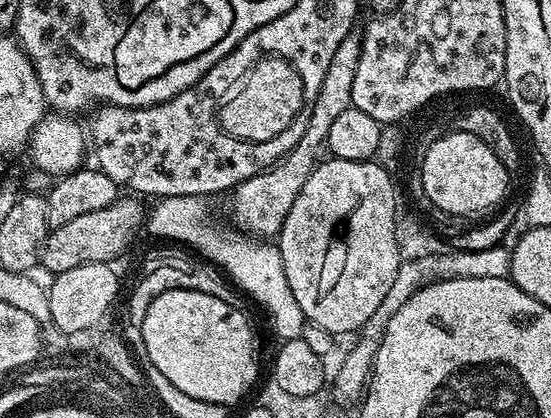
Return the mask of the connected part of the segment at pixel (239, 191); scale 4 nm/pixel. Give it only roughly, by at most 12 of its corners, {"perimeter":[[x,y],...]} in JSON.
{"perimeter":[[362,35],[343,39],[305,134],[285,159],[230,193],[232,225],[278,237],[324,155],[352,107]]}

